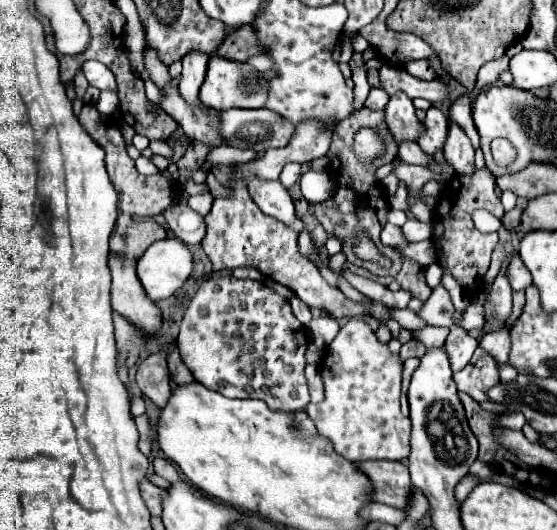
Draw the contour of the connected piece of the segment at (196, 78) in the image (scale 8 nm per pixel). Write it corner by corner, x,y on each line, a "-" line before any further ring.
192,50
192,54
182,58
182,80
180,80
180,94
188,104
200,106
200,98
198,98
198,90
204,82
206,76
206,66
208,66
210,54
200,54
198,50

